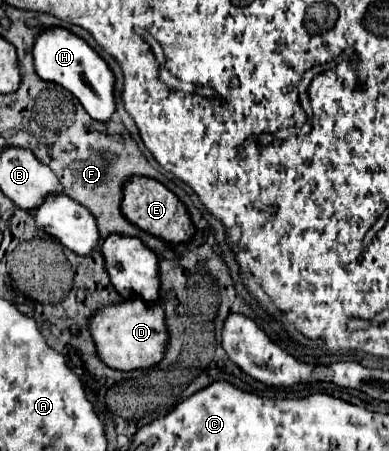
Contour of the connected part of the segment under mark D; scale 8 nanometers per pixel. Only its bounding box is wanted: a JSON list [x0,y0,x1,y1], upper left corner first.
[88,295,168,371]

